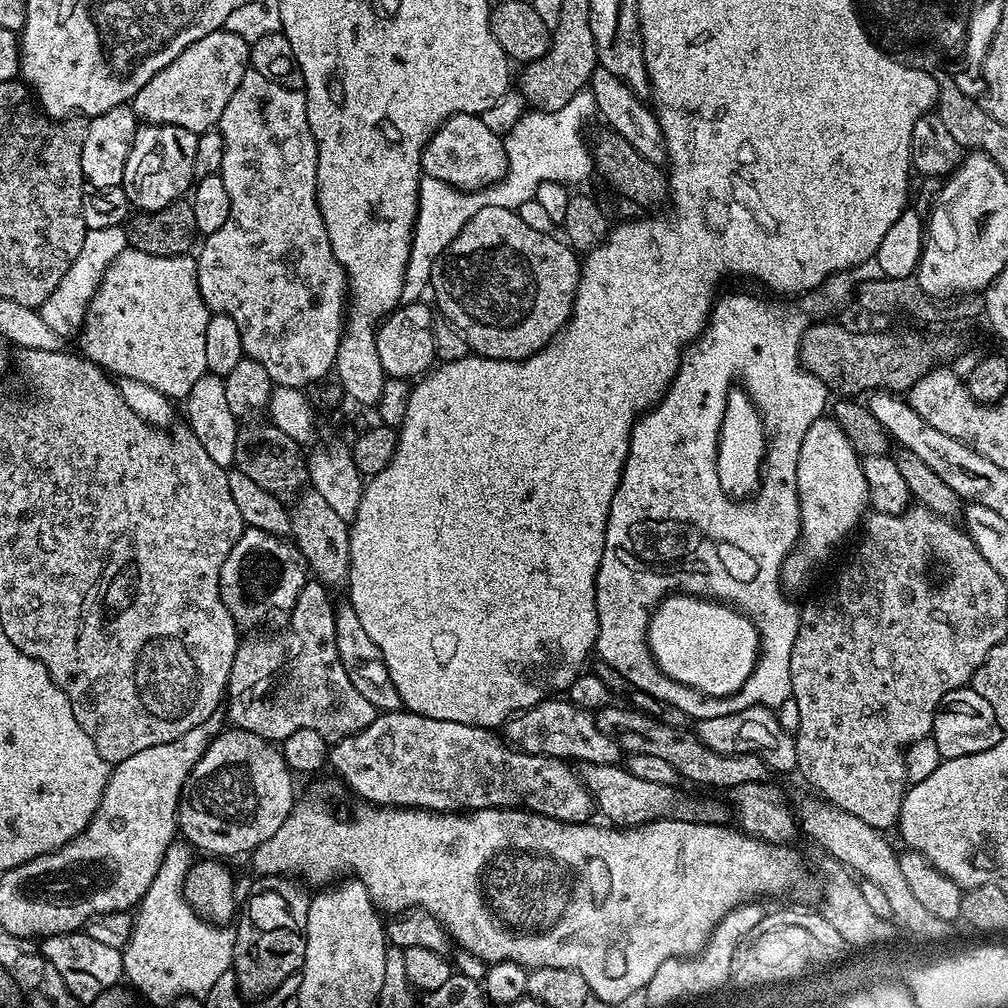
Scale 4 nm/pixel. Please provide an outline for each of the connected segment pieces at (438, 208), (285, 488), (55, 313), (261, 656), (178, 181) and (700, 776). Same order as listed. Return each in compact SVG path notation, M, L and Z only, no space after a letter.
M585 90L574 94L566 106L558 110L542 112L525 111L518 123L503 137L504 152L508 155L508 170L499 182L487 185L479 190L455 188L438 178L424 176L420 181L420 197L416 211L416 225L412 231L412 249L410 262L406 266L406 278L402 286L404 300L416 302L423 292L430 288L432 271L438 258L458 238L458 234L478 214L478 210L490 206L502 206L513 210L523 209L523 204L535 197L538 186L542 182L554 182L552 179L552 144L577 144L583 149L586 144L584 127L591 116L597 115L594 94Z
M272 423L252 424L249 428L244 426L240 428L236 439L234 468L235 471L246 474L250 482L262 486L262 490L274 494L274 498L288 502L297 494L303 493L309 483L308 461L305 453L300 453L300 450L302 450L301 445L294 438L287 437Z
M111 227L103 230L88 230L83 239L81 253L70 264L69 270L62 276L58 286L38 311L45 324L58 336L72 340L79 335L84 324L85 310L96 293L97 286L104 279L105 271L116 260L118 254L128 246L127 231L122 227Z
M320 582L305 584L304 589L300 592L298 602L292 607L291 613L287 617L287 620L289 619L288 625L277 636L272 636L269 640L248 640L245 644L244 641L237 643L236 657L230 670L226 693L226 708L228 704L226 716L235 727L246 730L250 734L258 734L263 740L269 742L283 742L290 734L294 734L294 730L318 730L318 734L322 734L322 738L335 742L366 730L366 726L370 726L370 722L376 720L378 709L370 702L366 702L366 698L362 698L362 694L358 694L358 690L354 690L354 682L350 682L350 674L346 670L346 666L342 666L342 662L340 661L338 642L336 641L336 608L334 607L334 603L332 604L331 598L328 597L328 593L330 593L329 589Z
M144 124L137 127L130 158L126 158L122 185L133 209L144 214L157 212L181 199L193 187L197 139L197 133L182 126Z
M611 704L595 713L596 724L605 736L616 739L623 751L633 755L650 756L665 759L674 766L681 779L688 779L702 786L714 788L747 787L760 784L770 770L760 756L755 753L740 753L736 756L722 755L707 744L702 743L689 729L666 726L652 716L644 715L636 709L626 706L616 708Z

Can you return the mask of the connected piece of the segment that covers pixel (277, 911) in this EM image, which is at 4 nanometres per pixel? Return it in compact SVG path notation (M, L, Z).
M266 876L257 881L256 893L245 904L243 901L239 909L232 938L231 971L235 972L240 994L245 998L268 997L282 982L301 971L306 958L305 928L310 901L310 893L304 889L307 887L288 876Z

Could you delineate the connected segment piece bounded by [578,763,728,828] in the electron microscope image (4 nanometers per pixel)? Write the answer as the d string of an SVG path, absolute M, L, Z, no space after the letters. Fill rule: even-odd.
M581 763L578 775L588 793L597 813L605 816L605 821L621 828L634 828L648 824L651 820L689 820L695 824L724 824L728 808L720 800L688 800L684 792L679 792L676 784L662 786L658 782L646 782L638 778L627 767L619 763L594 765Z

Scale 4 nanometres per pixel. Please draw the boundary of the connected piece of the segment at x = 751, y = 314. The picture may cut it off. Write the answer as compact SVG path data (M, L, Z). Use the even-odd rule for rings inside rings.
M723 296L715 301L711 317L700 339L695 341L696 353L686 360L687 367L689 364L692 368L704 371L700 376L704 393L684 400L679 387L673 386L661 397L659 404L664 408L668 406L668 424L664 422L664 428L658 432L658 442L650 442L652 448L644 450L644 476L634 474L632 480L620 480L616 497L610 506L602 562L596 575L596 609L600 630L596 635L595 655L600 655L625 680L625 685L678 706L678 710L686 710L693 721L722 718L726 714L738 714L760 705L776 710L779 704L789 703L792 694L790 654L794 650L794 638L798 638L800 608L784 597L786 592L782 587L782 569L784 559L797 547L800 538L796 467L802 450L802 438L806 438L806 430L810 430L812 423L825 415L830 404L829 386L808 372L800 362L800 340L812 323L809 312L798 308L779 316L770 305L763 304L756 296ZM735 376L740 376L744 383L741 384L743 391L748 393L761 412L766 437L762 483L747 502L725 494L716 469L714 422L724 415ZM723 544L728 548L737 548L744 555L744 564L740 560L728 560L720 576L716 563L720 560L719 552ZM672 593L727 602L749 617L760 632L760 656L756 659L756 669L734 695L727 698L701 696L694 689L665 676L656 665L656 659L648 648L648 623L652 620L656 605Z

